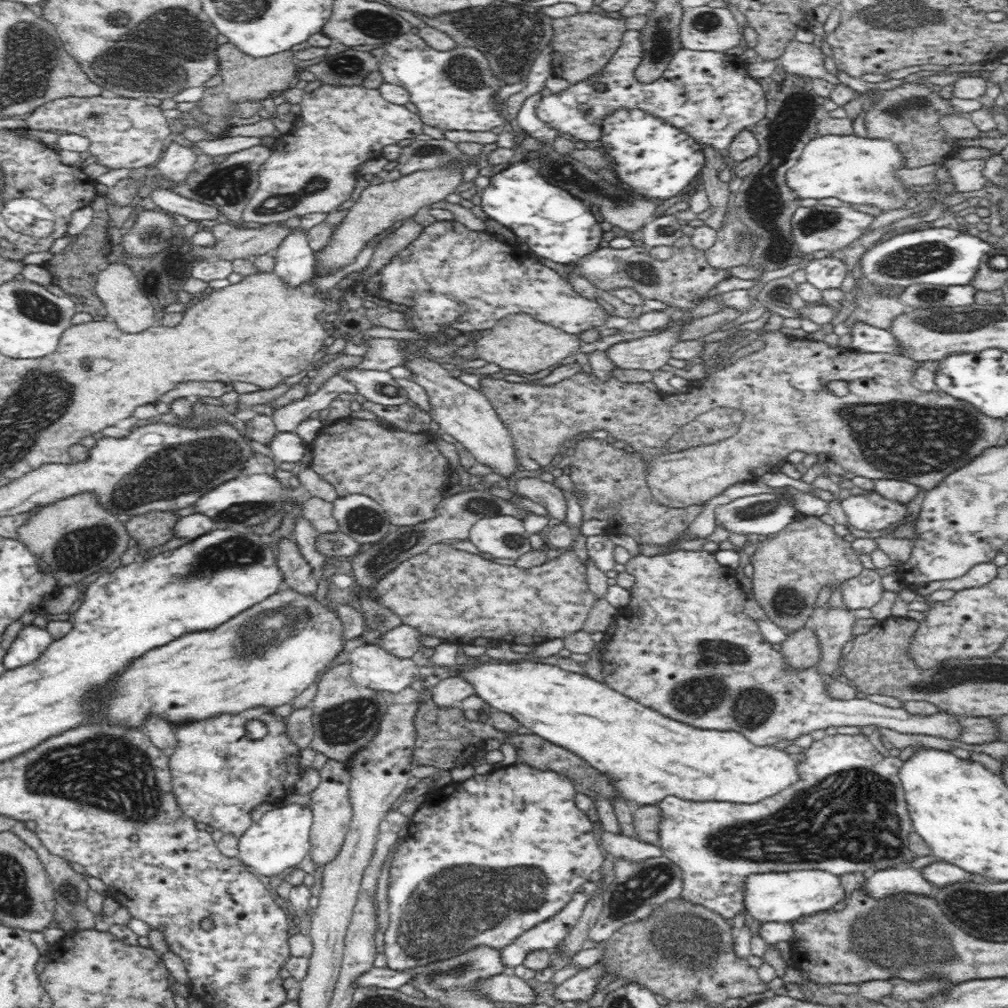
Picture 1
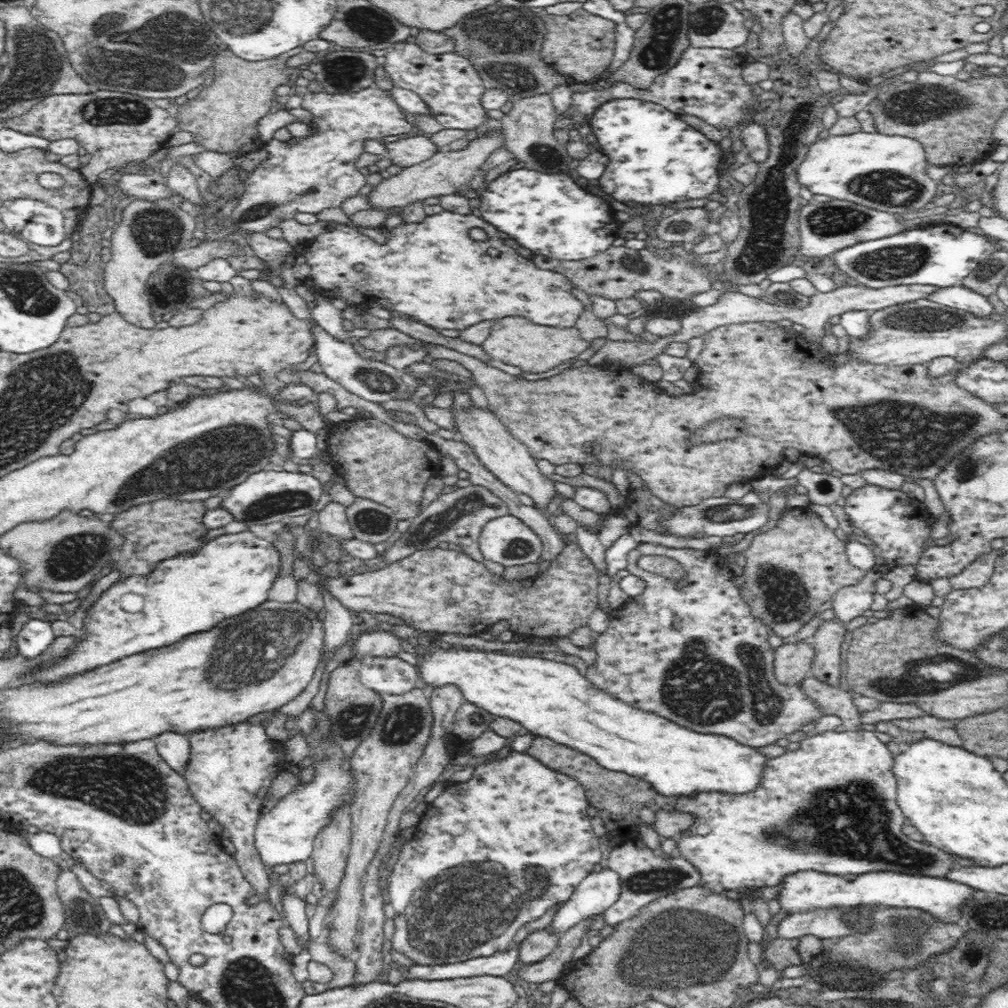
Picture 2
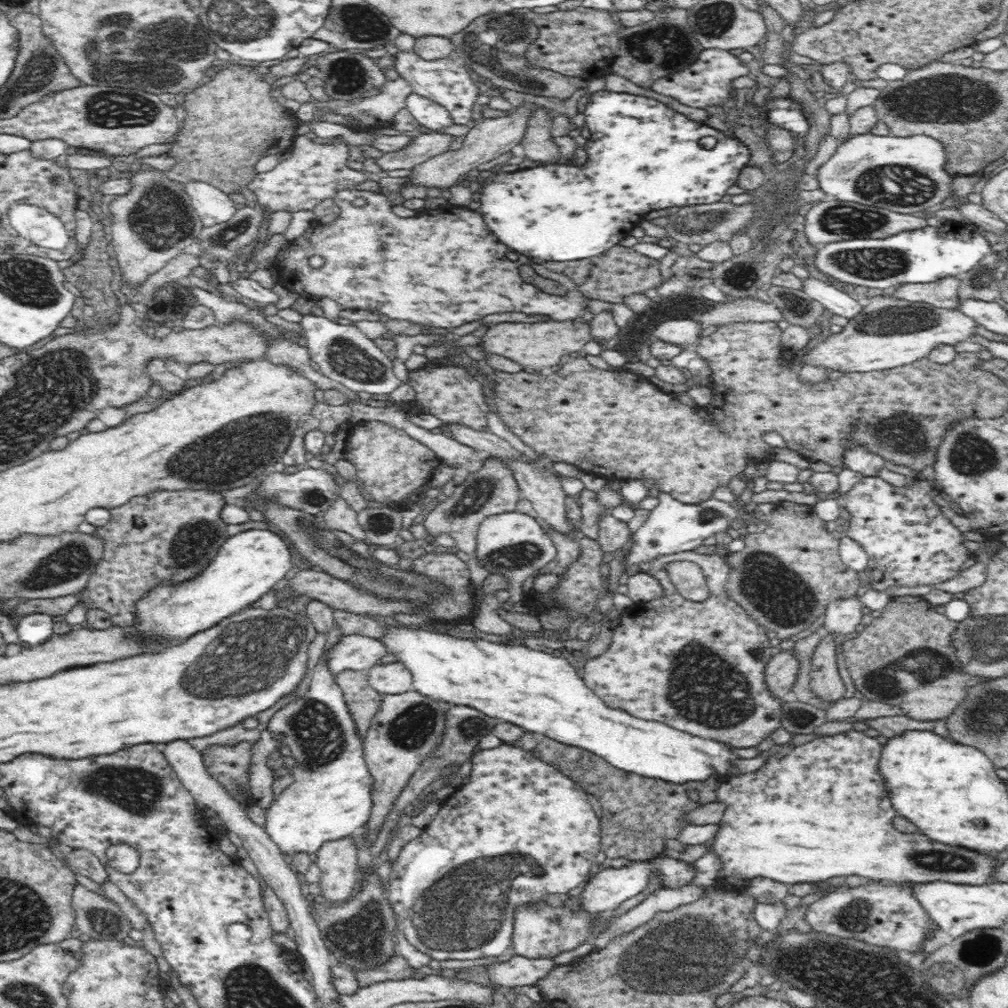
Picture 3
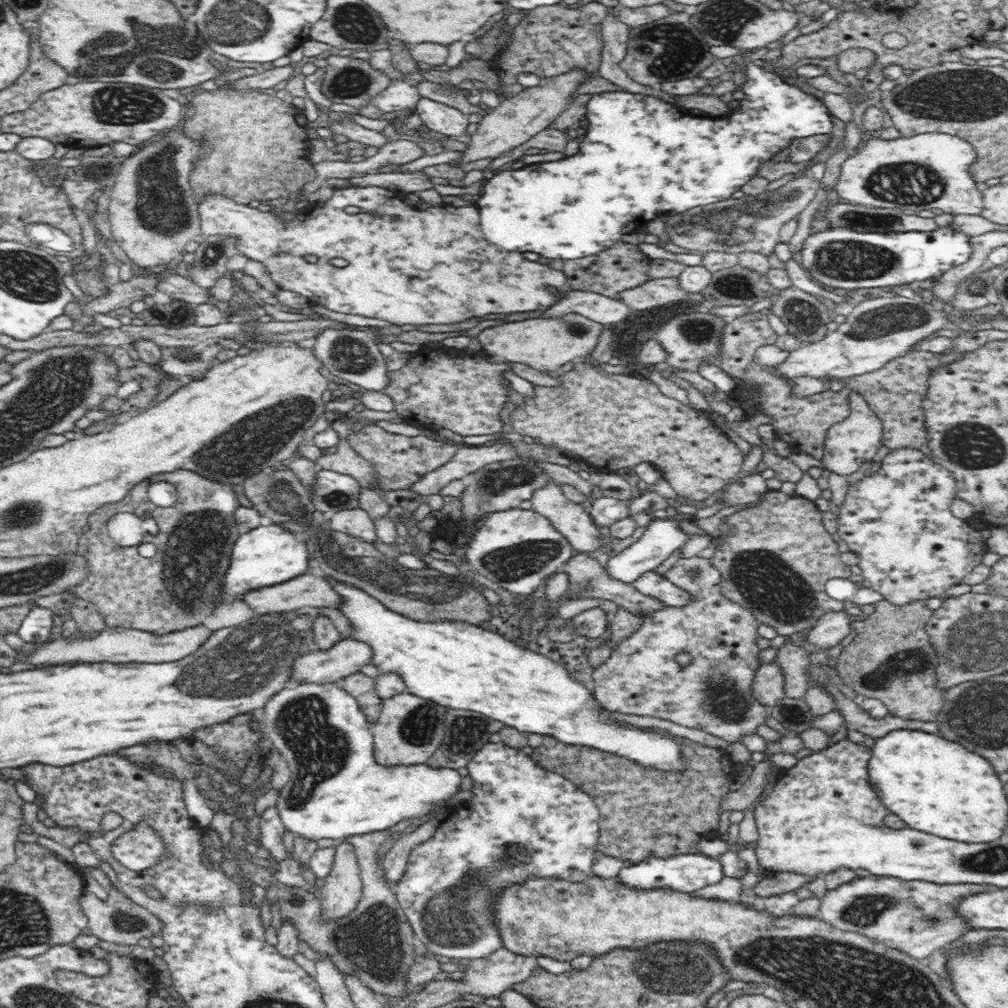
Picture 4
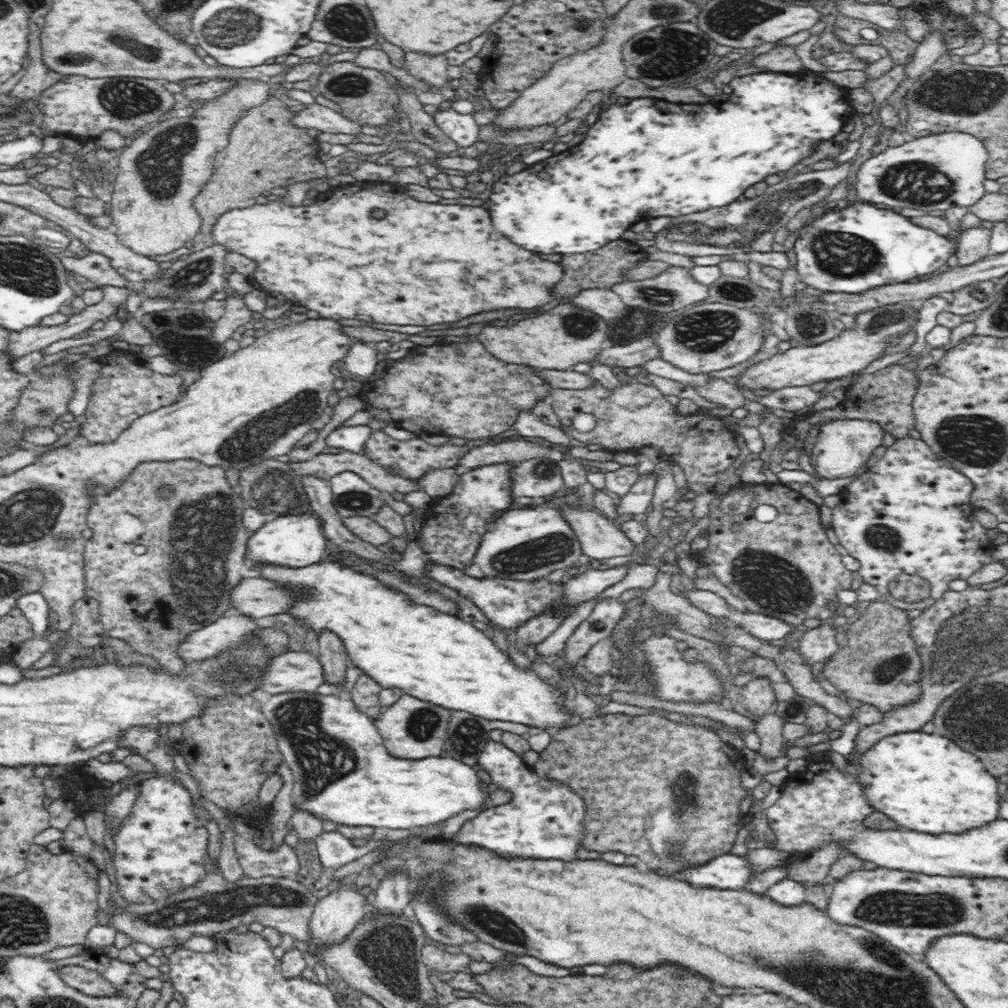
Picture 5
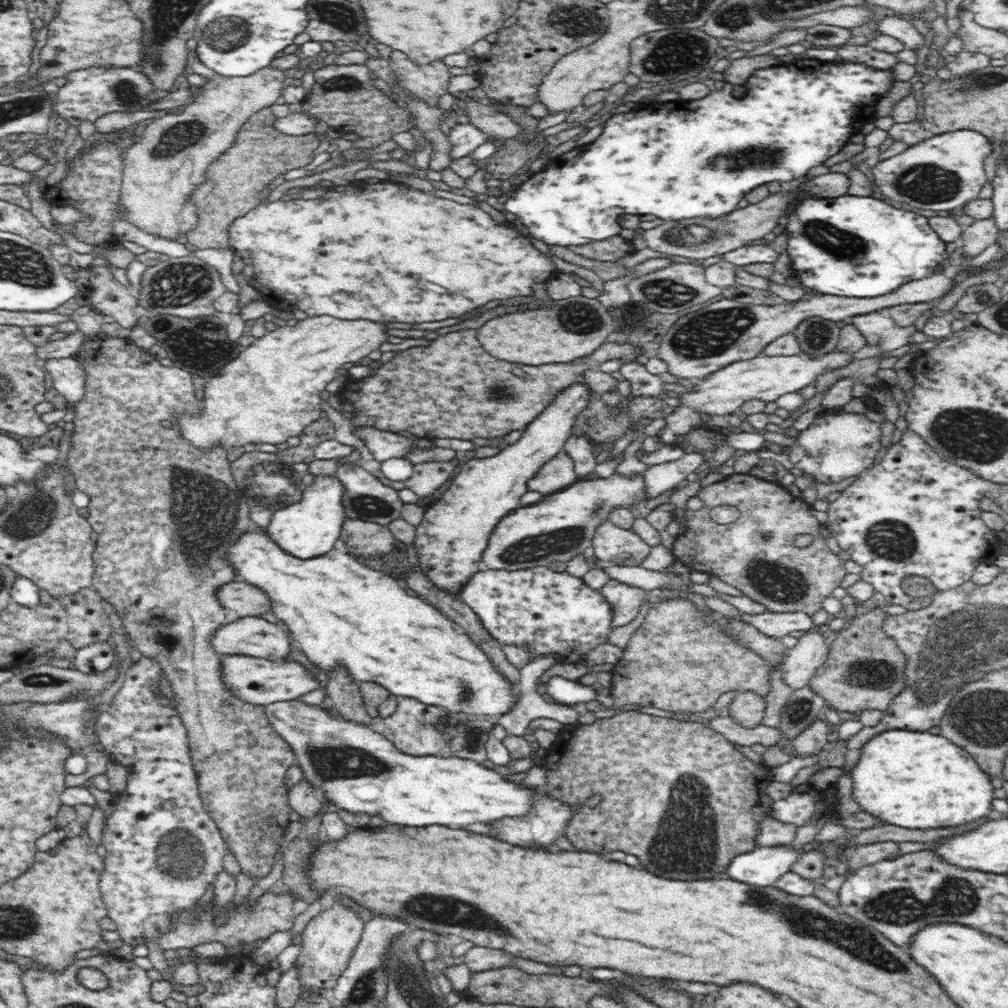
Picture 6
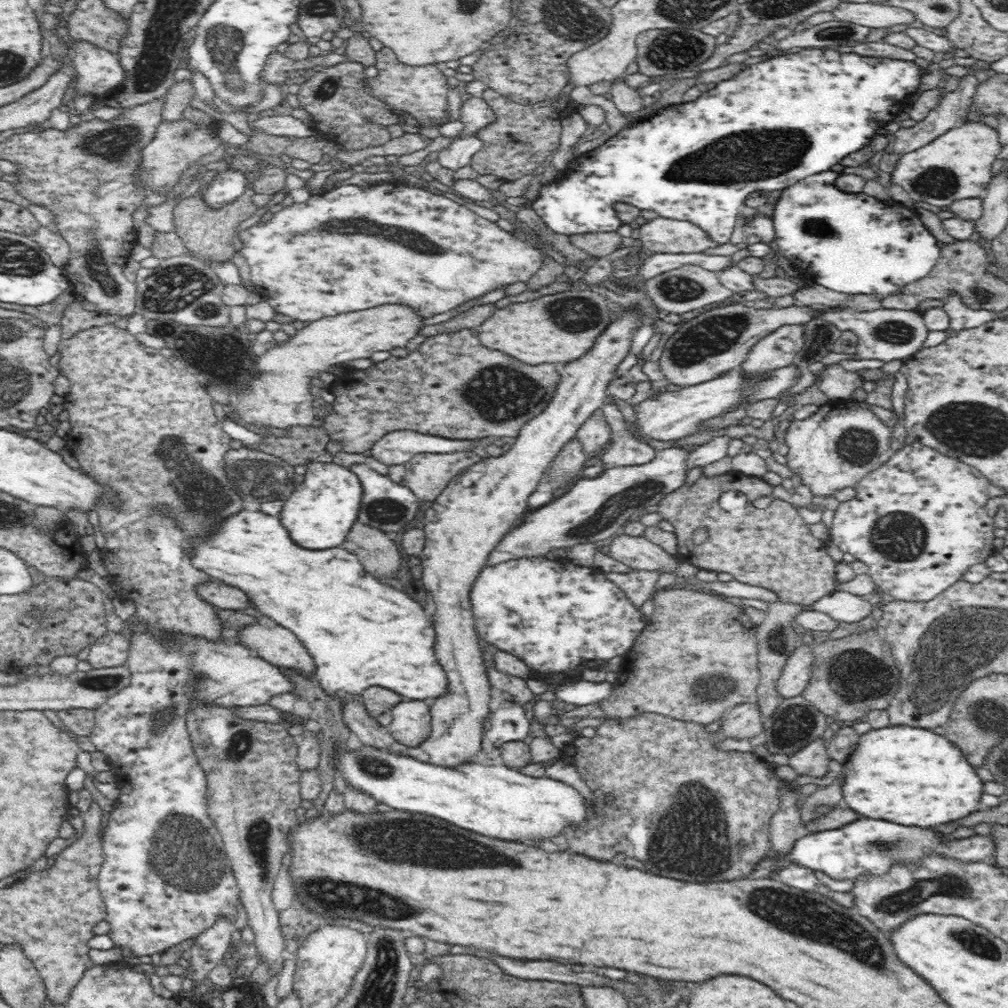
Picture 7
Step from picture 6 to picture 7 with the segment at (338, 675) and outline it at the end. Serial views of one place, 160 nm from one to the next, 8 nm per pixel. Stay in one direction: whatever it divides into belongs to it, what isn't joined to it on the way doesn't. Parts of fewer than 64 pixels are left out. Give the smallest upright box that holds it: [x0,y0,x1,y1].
[342,306,643,767]

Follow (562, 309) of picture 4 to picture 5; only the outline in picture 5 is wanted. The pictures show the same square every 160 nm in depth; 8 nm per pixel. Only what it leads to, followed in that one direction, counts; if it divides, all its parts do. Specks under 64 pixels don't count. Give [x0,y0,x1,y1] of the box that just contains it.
[571,289,626,320]

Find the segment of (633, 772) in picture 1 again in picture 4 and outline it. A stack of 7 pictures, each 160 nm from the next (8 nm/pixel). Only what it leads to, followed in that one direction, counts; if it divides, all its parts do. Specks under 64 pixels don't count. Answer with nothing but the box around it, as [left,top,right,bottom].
[325,576,683,771]

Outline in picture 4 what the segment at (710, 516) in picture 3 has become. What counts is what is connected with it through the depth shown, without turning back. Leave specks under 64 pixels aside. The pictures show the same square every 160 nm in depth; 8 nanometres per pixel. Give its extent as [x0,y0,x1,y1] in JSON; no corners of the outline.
[604,519,690,583]

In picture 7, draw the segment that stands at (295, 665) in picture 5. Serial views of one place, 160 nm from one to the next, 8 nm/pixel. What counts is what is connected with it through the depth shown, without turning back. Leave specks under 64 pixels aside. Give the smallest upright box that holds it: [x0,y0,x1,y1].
[89,622,292,957]

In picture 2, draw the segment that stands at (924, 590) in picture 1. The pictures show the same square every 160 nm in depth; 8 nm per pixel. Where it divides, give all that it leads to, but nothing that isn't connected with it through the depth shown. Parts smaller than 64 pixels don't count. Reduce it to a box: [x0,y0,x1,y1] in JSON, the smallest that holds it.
[949,548,1003,590]

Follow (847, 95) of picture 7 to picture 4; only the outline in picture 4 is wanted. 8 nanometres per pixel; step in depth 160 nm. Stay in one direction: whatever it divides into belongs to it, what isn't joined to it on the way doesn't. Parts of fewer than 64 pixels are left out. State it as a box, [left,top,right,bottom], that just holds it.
[475,66,833,260]

